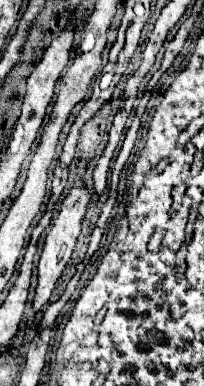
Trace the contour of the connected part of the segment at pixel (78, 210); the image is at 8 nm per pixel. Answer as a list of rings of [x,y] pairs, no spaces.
[[[77,182],[67,198],[63,200],[61,208],[59,208],[59,214],[57,218],[53,220],[53,226],[45,238],[45,244],[43,244],[43,252],[41,252],[41,260],[37,264],[37,290],[35,290],[35,298],[33,298],[33,308],[35,312],[43,308],[45,302],[49,302],[49,296],[51,296],[51,290],[55,286],[55,282],[59,280],[63,268],[67,266],[69,258],[71,258],[71,252],[75,248],[75,242],[79,238],[79,232],[81,232],[81,220],[85,218],[85,212],[87,212],[87,206],[91,202],[91,192],[87,190],[87,186],[83,186],[83,182]]]

